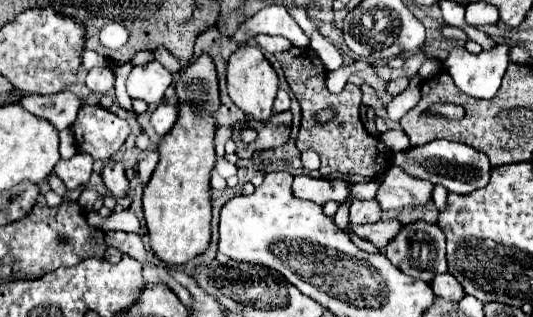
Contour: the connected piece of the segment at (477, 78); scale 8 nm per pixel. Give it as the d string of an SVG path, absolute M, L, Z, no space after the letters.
M499 44L493 50L483 50L479 54L467 52L465 46L455 46L449 52L447 60L443 62L443 68L453 78L455 86L473 98L493 98L501 86L501 78L503 78L507 66L509 66L509 54L507 54L505 44Z

